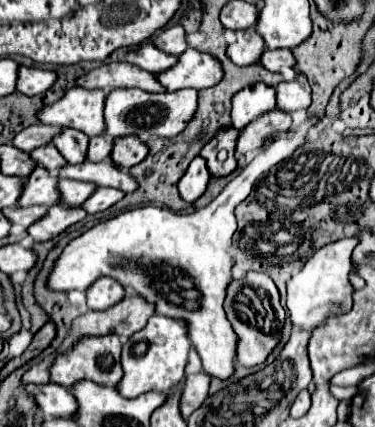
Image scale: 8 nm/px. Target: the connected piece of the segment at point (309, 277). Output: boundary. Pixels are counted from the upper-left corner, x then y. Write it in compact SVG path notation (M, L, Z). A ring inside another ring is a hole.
M341 239L329 245L323 245L313 253L313 257L303 265L303 269L287 281L287 309L289 309L289 319L293 327L313 331L317 329L317 325L325 325L327 317L333 317L333 315L337 317L337 313L349 313L349 309L353 307L353 297L351 297L353 287L349 283L349 273L351 273L351 251L355 245L357 245L357 239Z

